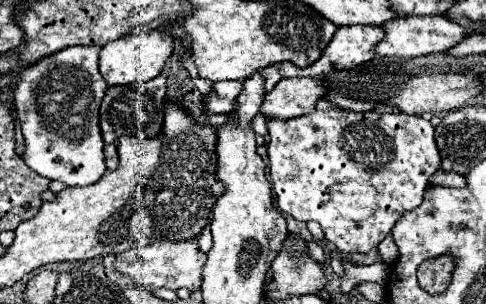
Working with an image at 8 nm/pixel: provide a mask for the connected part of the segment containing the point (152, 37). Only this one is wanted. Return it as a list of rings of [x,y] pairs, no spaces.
[[[139,31],[129,37],[119,37],[117,41],[109,41],[99,55],[99,71],[109,87],[115,85],[131,85],[131,83],[145,83],[155,79],[161,71],[165,61],[173,53],[173,37],[165,31]]]

